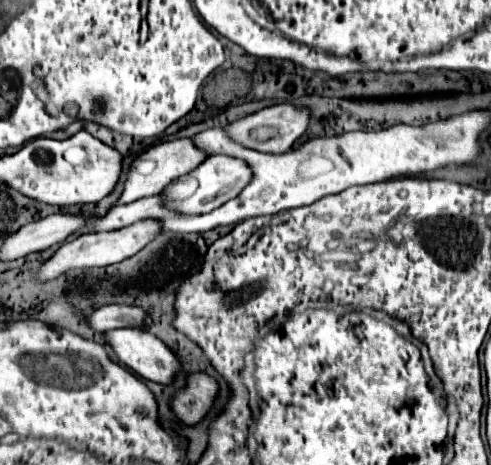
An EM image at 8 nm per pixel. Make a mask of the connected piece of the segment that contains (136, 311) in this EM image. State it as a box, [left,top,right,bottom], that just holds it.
[86,306,144,332]

